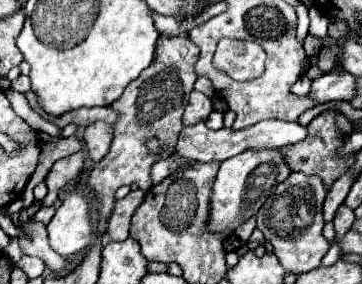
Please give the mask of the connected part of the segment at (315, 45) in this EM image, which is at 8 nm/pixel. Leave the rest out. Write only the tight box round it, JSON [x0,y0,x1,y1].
[304,33,322,58]

